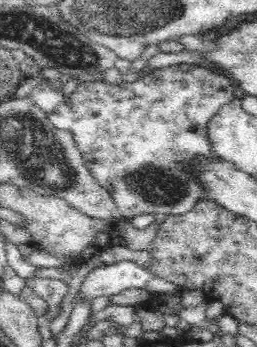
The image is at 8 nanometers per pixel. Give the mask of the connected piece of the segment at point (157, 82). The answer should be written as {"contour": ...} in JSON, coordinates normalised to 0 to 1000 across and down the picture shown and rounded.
{"contour":[[[704,182],[665,187],[661,193],[595,199],[572,216],[549,213],[549,222],[521,236],[494,236],[486,228],[455,242],[428,242],[397,228],[315,236],[257,291],[241,294],[210,320],[198,320],[179,334],[187,334],[187,346],[195,346],[195,357],[202,357],[210,369],[249,380],[272,380],[350,501],[374,516],[374,524],[432,562],[436,576],[451,585],[451,599],[459,599],[482,628],[479,637],[490,640],[490,631],[549,617],[588,617],[599,625],[615,620],[654,622],[708,617],[751,602],[755,591],[786,573],[774,533],[767,533],[759,516],[720,493],[720,476],[712,473],[735,461],[786,461],[790,455],[840,452],[809,406],[802,360],[809,360],[817,340],[840,331],[840,320],[887,294],[899,294],[911,282],[918,282],[911,277],[911,251],[903,251],[903,239],[895,239],[879,222],[840,216],[833,205],[790,190],[751,193],[724,182]]]}

